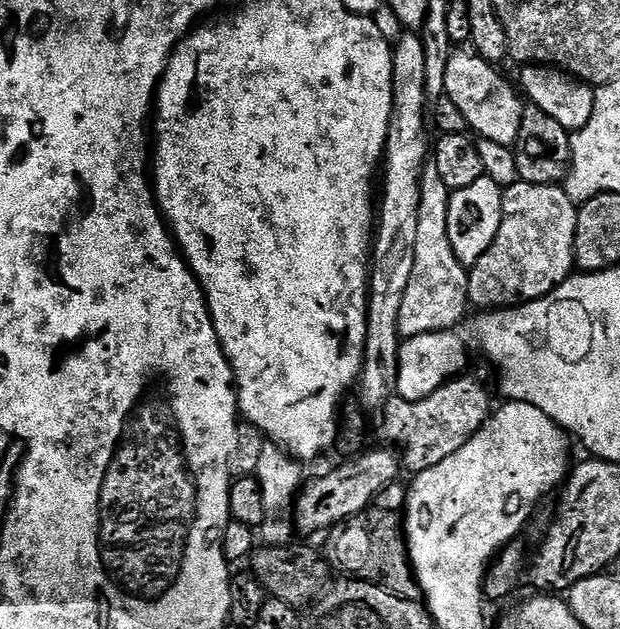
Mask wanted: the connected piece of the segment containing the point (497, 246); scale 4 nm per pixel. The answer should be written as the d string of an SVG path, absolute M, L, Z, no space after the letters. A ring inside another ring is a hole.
M516 183L502 193L502 221L500 230L475 263L469 265L468 294L471 305L478 310L513 308L525 304L527 300L540 300L552 290L556 290L575 271L574 243L579 205L568 198L565 187L556 184Z

